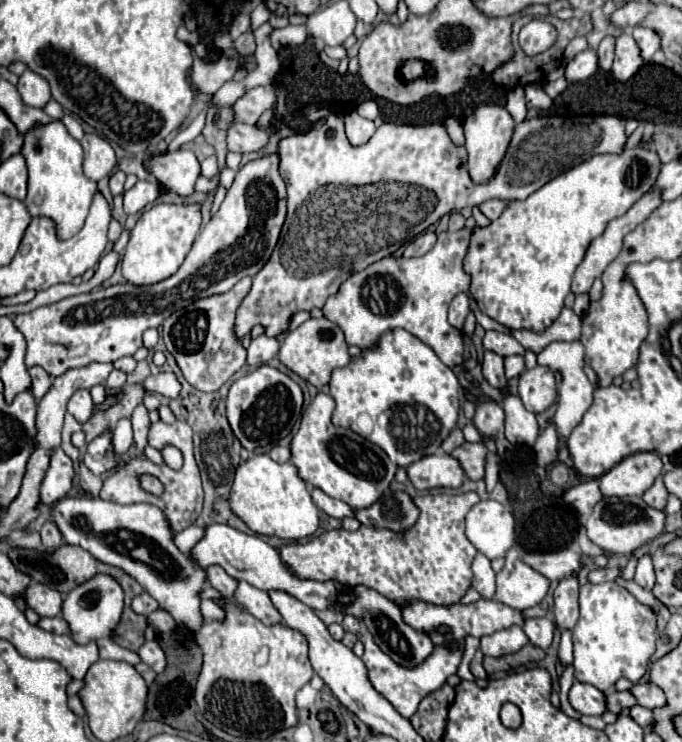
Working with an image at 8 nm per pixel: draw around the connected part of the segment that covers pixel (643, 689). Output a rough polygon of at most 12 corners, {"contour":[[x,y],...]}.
{"contour":[[636,683],[630,693],[638,705],[656,709],[666,703],[660,687]]}

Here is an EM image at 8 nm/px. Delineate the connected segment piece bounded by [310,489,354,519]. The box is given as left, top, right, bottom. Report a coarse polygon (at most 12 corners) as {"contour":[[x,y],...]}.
{"contour":[[310,489],[314,505],[334,519],[354,517],[344,501],[328,497],[320,489]]}

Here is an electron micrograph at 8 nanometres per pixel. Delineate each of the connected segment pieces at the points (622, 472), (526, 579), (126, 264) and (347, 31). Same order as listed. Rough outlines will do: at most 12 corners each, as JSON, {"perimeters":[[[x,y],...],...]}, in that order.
{"perimeters":[[[634,453],[598,477],[604,497],[640,497],[660,473]],[[519,545],[496,575],[496,599],[514,609],[538,605],[548,579],[523,562]],[[158,203],[130,231],[122,275],[154,285],[184,263],[200,203]],[[348,1],[308,15],[308,29],[324,45],[342,45],[354,33]]]}

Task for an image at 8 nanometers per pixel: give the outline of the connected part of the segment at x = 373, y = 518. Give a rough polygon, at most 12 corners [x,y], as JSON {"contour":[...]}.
{"contour":[[384,491],[356,519],[406,533],[420,509],[404,491]]}

